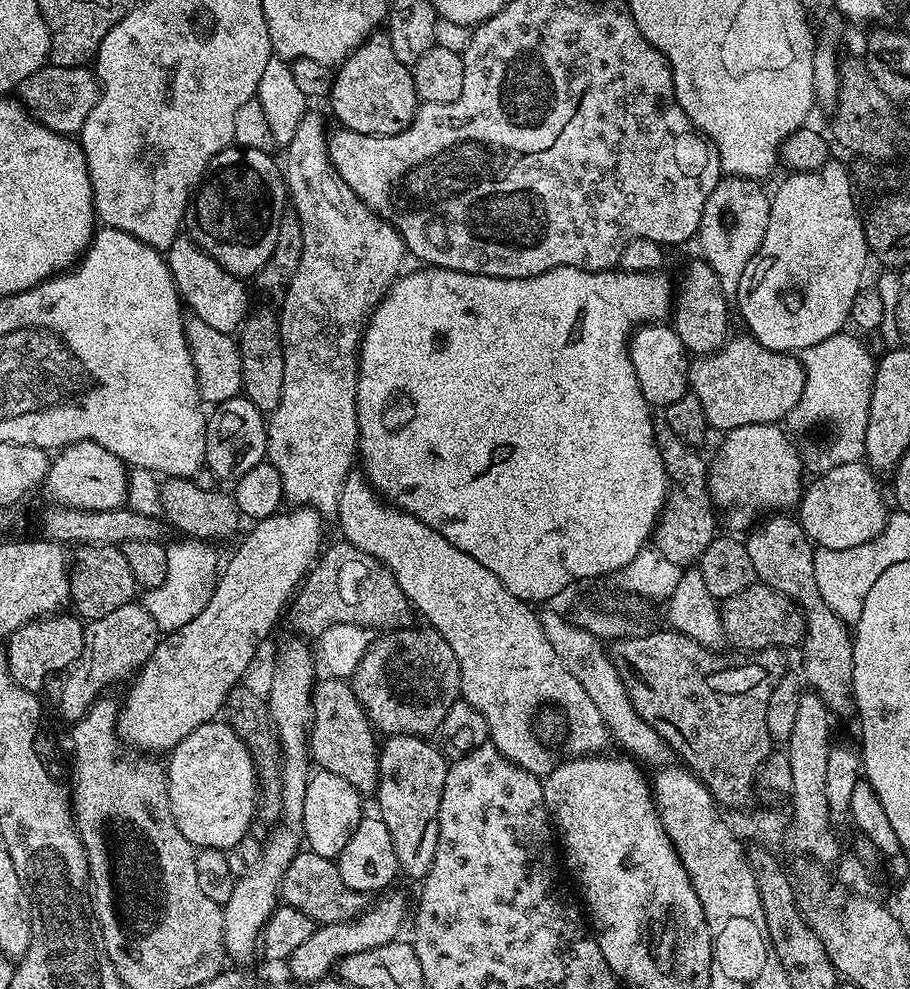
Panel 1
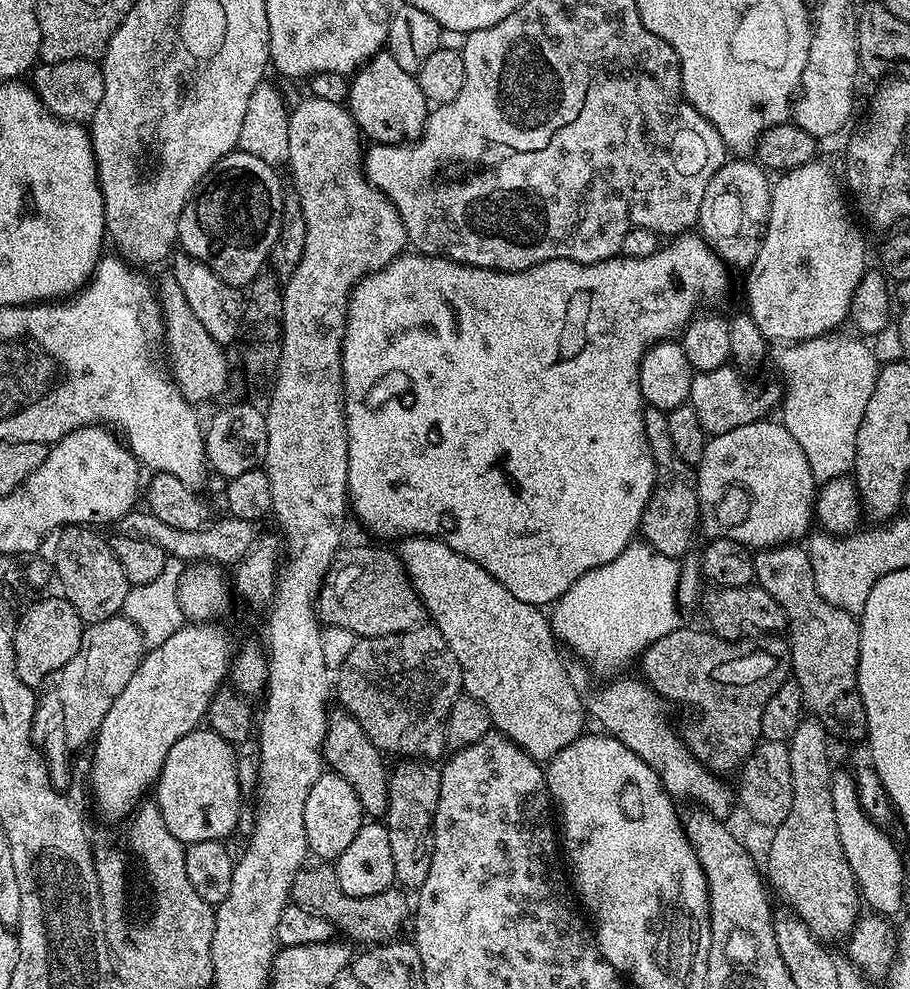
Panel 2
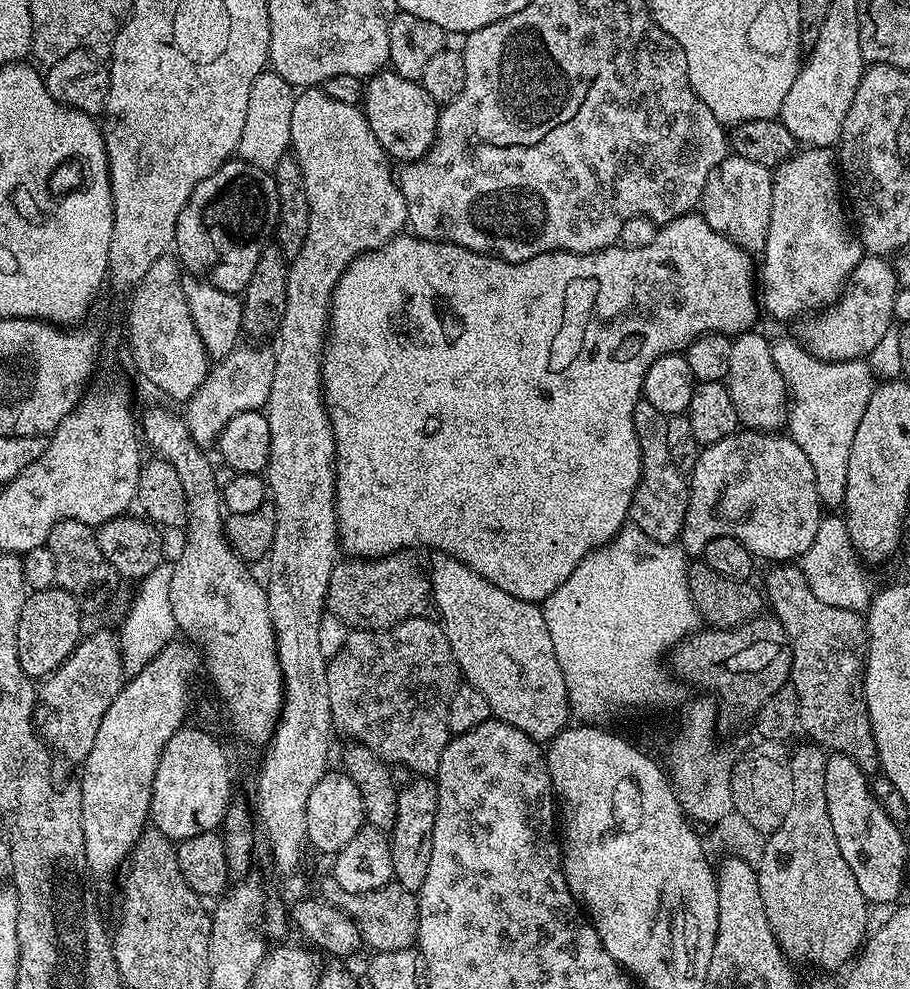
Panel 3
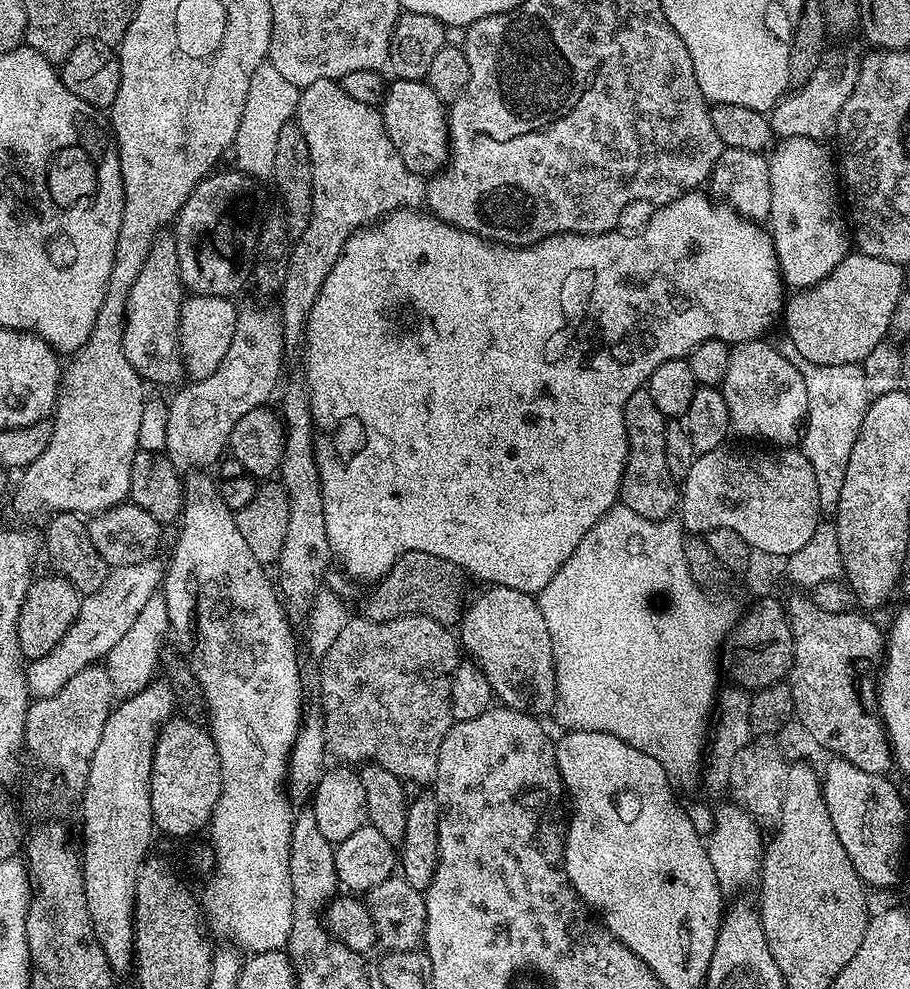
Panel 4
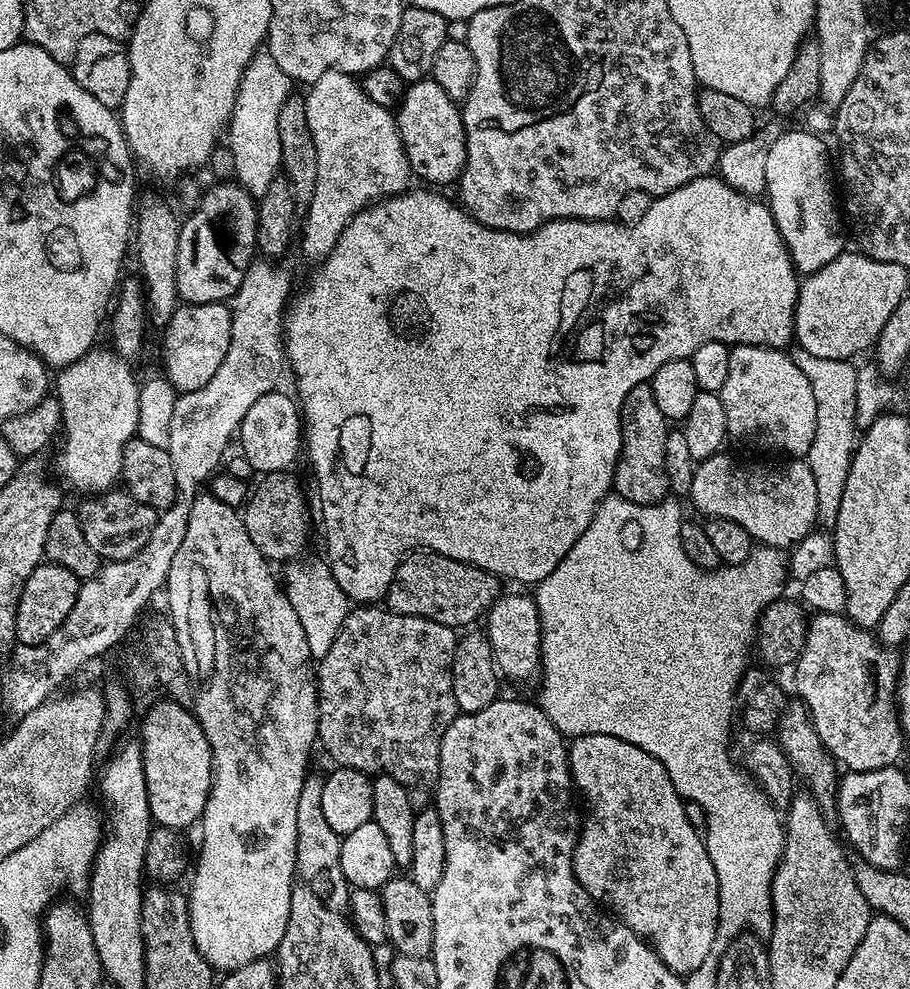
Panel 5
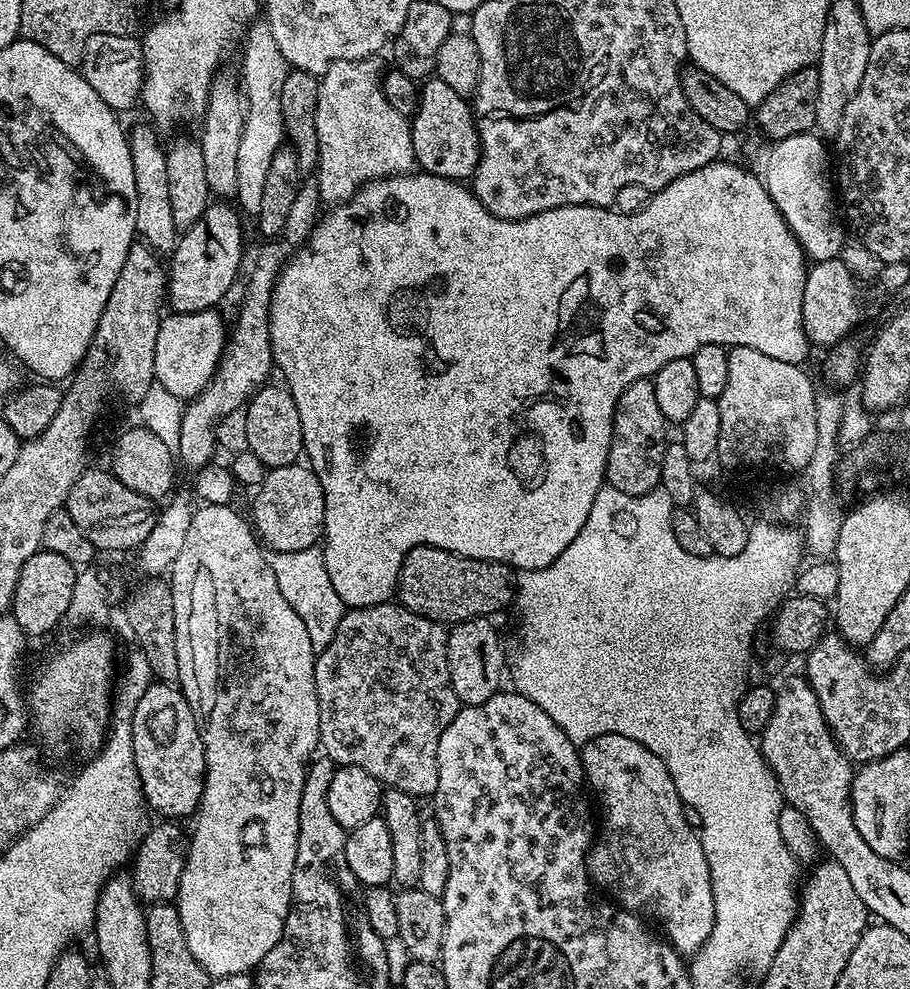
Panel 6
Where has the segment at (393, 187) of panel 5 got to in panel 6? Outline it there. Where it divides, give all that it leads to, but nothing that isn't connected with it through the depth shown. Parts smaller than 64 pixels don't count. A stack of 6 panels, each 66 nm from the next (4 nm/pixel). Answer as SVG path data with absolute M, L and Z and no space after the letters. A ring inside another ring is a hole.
M376 58L339 60L319 77L314 126L318 126L320 163L315 181L325 205L343 204L370 181L403 176L411 173L416 164L409 117L390 106L378 61Z

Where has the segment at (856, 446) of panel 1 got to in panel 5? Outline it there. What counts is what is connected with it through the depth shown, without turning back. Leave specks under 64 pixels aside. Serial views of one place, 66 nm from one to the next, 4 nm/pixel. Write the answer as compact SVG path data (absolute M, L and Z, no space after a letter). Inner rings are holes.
M802 349L795 351L793 360L811 382L811 389L814 390L816 408L814 442L811 443L806 461L813 471L816 483L817 525L830 530L835 527L837 522L846 476L849 474L852 453L855 451L858 440L856 425L857 369L851 361L816 358Z

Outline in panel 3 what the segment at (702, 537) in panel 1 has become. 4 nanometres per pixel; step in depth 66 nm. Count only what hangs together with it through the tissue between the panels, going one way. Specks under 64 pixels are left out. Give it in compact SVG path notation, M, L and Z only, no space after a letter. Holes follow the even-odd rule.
M641 399L634 406L634 432L638 434L638 446L642 454L642 470L636 493L632 499L630 520L650 538L663 544L676 544L686 522L689 481L674 466L670 450L666 446L666 422L668 417Z

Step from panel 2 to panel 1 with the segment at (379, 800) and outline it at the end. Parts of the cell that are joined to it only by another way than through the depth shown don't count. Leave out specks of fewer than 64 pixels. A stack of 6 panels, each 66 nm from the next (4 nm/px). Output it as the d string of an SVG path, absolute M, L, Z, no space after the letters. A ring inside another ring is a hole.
M320 678L315 681L312 690L312 723L308 729L308 750L311 763L319 771L346 778L346 782L350 782L350 786L354 786L362 794L375 793L380 777L378 736L348 680Z

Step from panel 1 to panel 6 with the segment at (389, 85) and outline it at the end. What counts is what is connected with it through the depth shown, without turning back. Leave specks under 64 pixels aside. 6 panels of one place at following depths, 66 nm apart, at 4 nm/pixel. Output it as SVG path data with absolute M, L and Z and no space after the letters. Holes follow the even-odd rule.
M438 78L423 81L410 123L419 171L461 182L476 175L480 161L480 135L476 129L474 108L465 97L450 90L446 82Z

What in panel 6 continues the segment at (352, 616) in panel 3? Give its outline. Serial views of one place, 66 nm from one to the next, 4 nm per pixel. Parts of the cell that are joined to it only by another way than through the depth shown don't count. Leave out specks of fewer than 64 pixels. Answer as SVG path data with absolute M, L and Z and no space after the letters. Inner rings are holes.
M424 544L418 546L414 550L410 550L404 556L404 561L400 563L400 573L398 574L398 582L396 583L395 599L404 607L409 608L414 614L422 614L426 618L430 618L436 624L451 626L454 624L461 624L463 620L479 620L481 618L495 617L495 612L500 612L504 607L513 603L514 597L518 591L518 580L514 575L513 569L506 564L499 564L493 560L475 560L474 558L466 558L465 556L455 556L453 552L447 552L441 548L428 548Z

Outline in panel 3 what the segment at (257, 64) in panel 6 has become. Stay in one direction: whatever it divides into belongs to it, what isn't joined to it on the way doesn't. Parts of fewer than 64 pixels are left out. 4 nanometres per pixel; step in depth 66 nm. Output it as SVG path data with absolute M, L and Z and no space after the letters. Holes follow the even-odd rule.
M265 70L258 74L258 78L254 78L254 86L250 86L250 106L246 110L245 125L242 126L242 137L239 138L237 148L239 159L250 162L251 165L258 166L260 169L273 171L275 165L291 147L290 119L296 97L297 93L292 85L284 81L277 72Z

